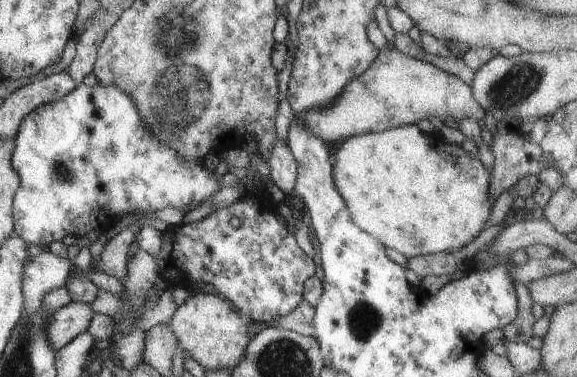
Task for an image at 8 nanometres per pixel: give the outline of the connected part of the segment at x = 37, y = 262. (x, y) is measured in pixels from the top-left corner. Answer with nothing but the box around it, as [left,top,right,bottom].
[17,251,74,326]

